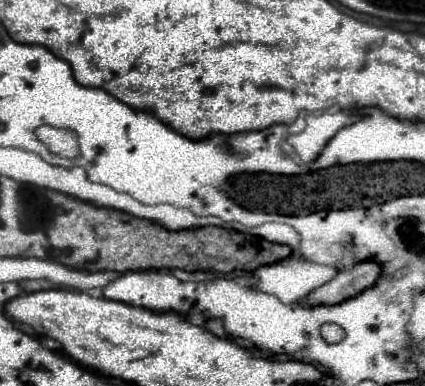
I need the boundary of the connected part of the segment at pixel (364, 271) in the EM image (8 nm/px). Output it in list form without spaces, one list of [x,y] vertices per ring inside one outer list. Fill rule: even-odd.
[[[362,261],[358,265],[354,265],[350,271],[338,271],[338,275],[314,289],[312,293],[306,295],[306,303],[310,305],[334,305],[340,303],[352,295],[356,295],[358,291],[370,287],[380,275],[380,267],[374,261]]]

